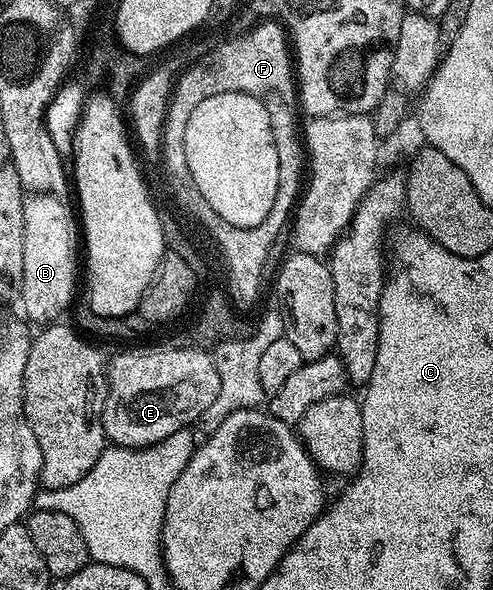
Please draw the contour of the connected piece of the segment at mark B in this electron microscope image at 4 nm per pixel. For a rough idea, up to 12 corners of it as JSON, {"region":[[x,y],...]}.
{"region":[[24,200],[24,311],[48,325],[76,291],[78,219]]}

